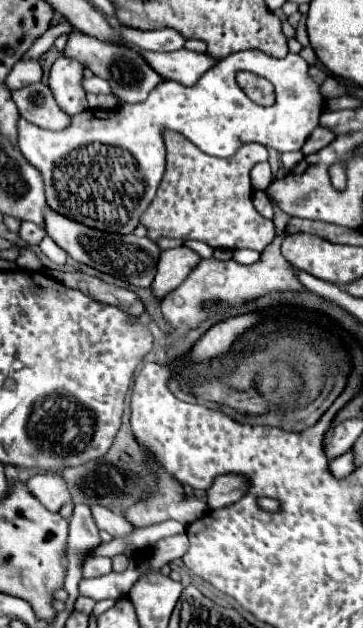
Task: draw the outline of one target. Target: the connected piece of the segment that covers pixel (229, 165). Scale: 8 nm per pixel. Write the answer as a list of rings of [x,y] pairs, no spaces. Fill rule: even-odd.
[[[165,130],[163,142],[167,148],[167,168],[157,188],[157,196],[143,212],[141,224],[147,228],[147,238],[201,240],[211,248],[239,250],[249,248],[261,252],[275,238],[271,220],[255,212],[251,196],[253,188],[249,172],[257,162],[267,160],[267,148],[259,144],[243,144],[231,158],[215,158],[201,152],[185,136]]]

